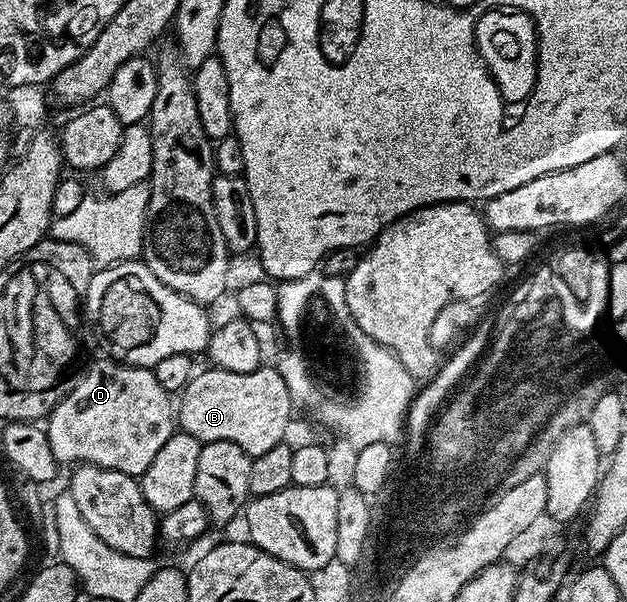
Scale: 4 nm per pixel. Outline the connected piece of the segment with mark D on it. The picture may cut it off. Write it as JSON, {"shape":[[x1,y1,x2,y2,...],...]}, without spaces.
{"shape":[[109,357,101,358,73,380,70,392,50,410,44,423,48,445,52,445,52,453,60,465,91,463,104,469,116,469,120,473,140,477,146,472,148,465,152,465,152,457,160,453,164,441,174,435,176,407,172,402,171,392,164,390,160,381,156,381,151,368,129,367,127,363,117,362]]}

